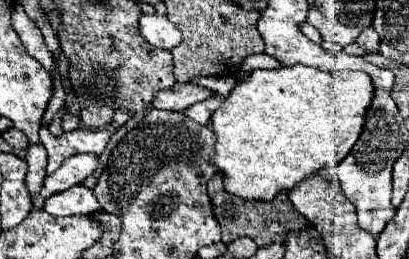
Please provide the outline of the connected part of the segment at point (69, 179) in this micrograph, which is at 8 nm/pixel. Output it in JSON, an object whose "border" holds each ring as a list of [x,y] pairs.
{"border":[[[89,153],[89,155],[67,157],[55,173],[45,177],[41,191],[33,195],[33,199],[31,199],[33,201],[33,209],[43,209],[45,201],[51,195],[67,191],[69,187],[83,183],[83,179],[93,175],[95,169],[97,169],[97,155]]]}

